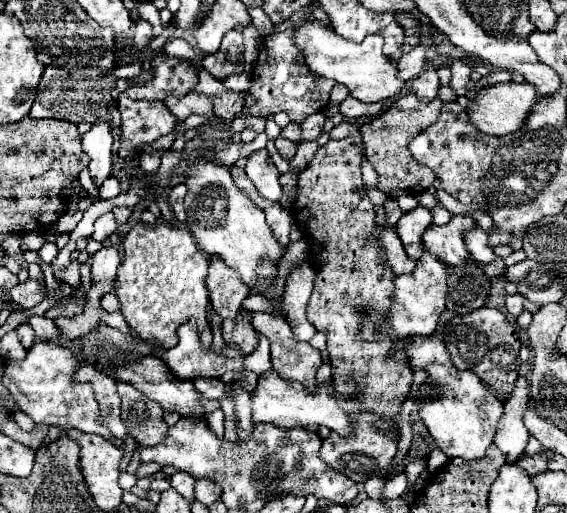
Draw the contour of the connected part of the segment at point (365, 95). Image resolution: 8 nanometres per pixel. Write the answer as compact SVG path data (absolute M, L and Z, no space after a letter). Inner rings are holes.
M308 21L296 27L296 45L302 49L306 65L316 77L328 77L336 83L344 83L350 89L350 95L362 103L394 99L406 85L406 81L398 77L396 63L382 53L382 37L378 33L368 35L362 43L352 43L328 31L322 23Z

